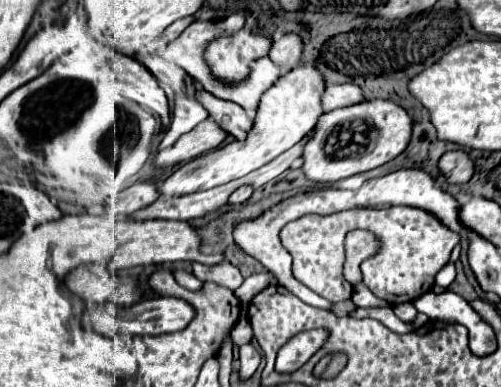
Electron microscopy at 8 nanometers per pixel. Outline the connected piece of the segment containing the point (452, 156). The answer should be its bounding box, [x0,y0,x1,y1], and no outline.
[438,151,474,183]

